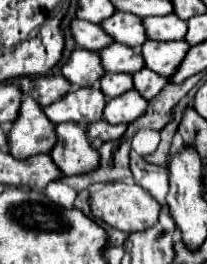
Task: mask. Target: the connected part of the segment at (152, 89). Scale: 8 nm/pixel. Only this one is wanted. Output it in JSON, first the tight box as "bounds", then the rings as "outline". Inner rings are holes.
{"bounds":[134,68,170,100],"outline":[[[142,68],[140,72],[134,74],[134,88],[146,96],[146,100],[152,100],[170,80],[164,78],[164,76],[158,76],[156,72],[148,70],[148,68]]]}

